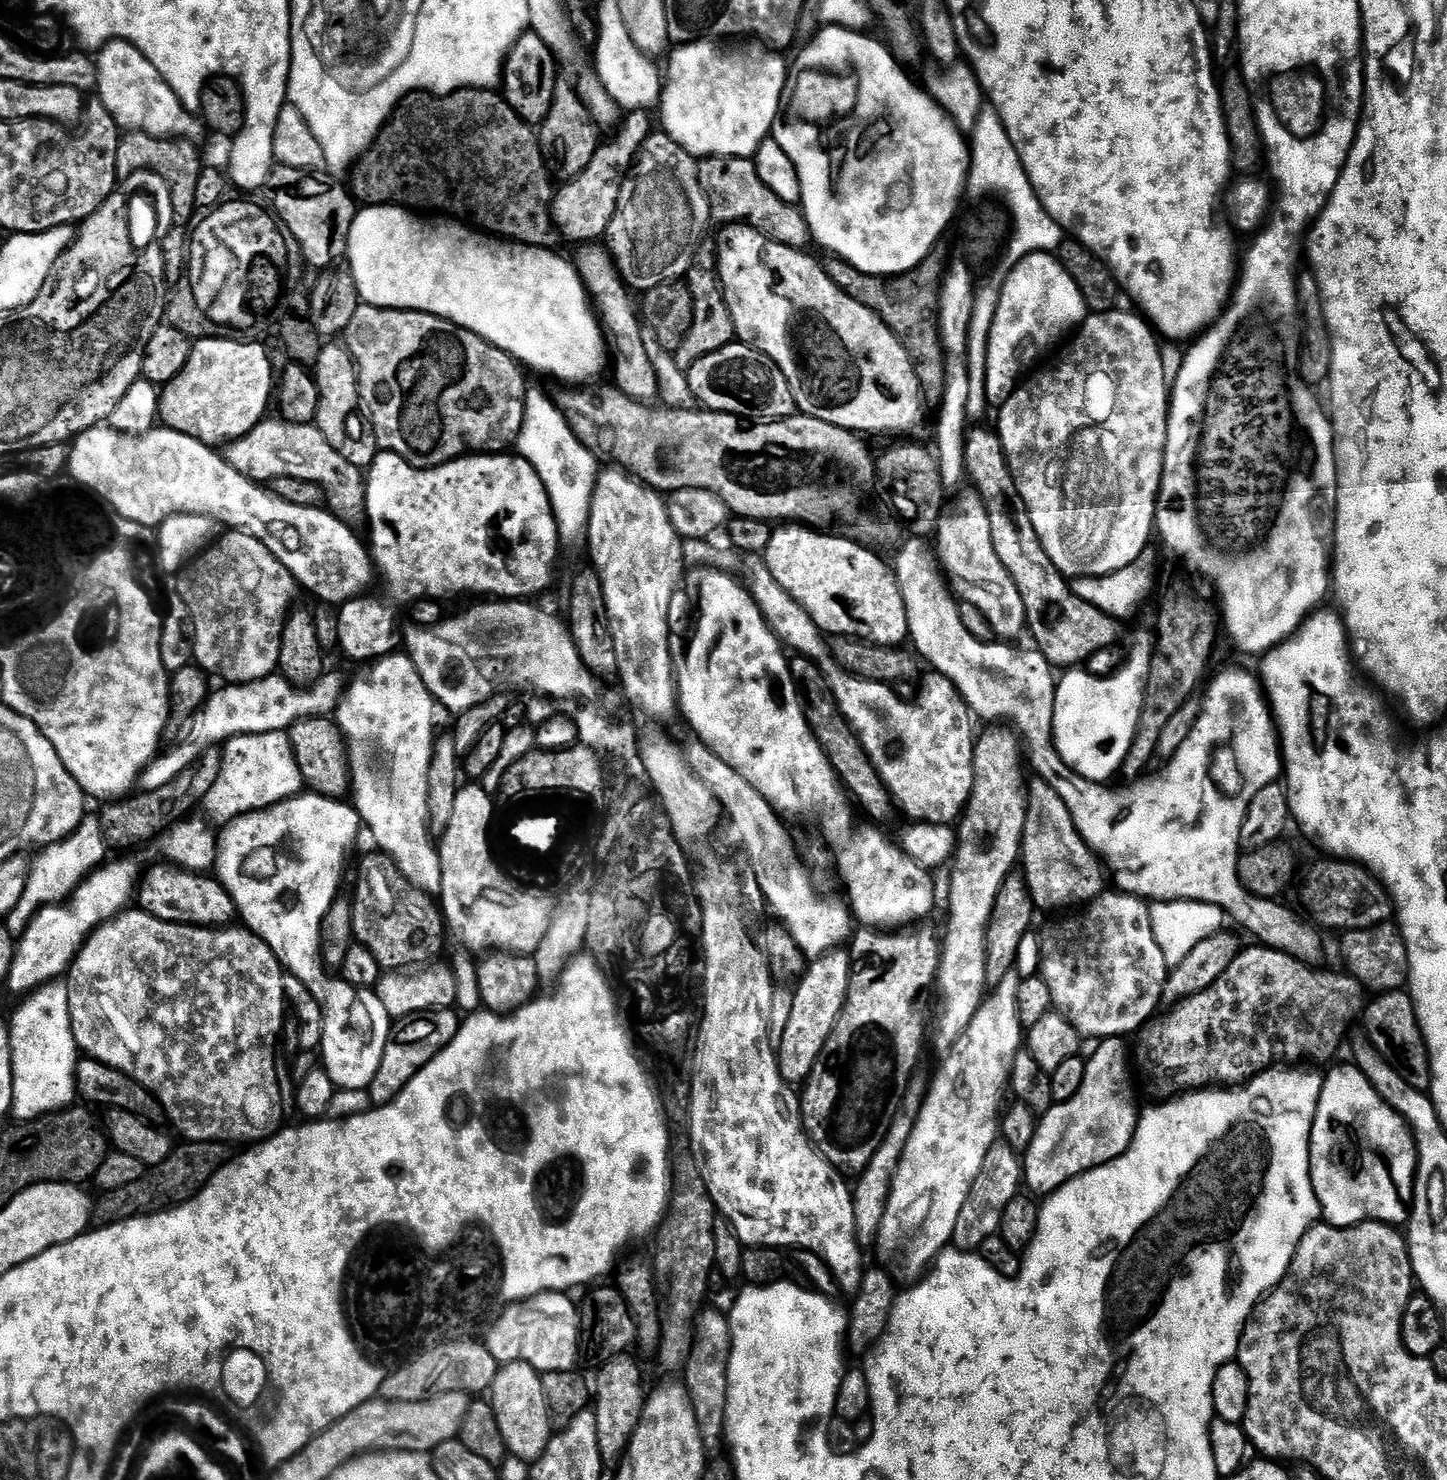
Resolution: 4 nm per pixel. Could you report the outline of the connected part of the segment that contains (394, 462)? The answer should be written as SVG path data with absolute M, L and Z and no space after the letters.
M380 450L377 453L372 460L372 465L368 468L368 476L366 472L364 489L366 520L372 523L370 542L373 544L416 544L416 548L444 548L444 552L440 552L440 564L444 564L444 568L440 568L440 580L432 580L432 588L436 588L436 592L441 592L444 598L451 597L452 592L493 592L491 595L496 598L532 598L535 592L544 592L551 586L556 551L561 551L562 545L547 490L531 462L517 458L515 455L508 456L509 454L469 454L437 468L416 468L393 452Z

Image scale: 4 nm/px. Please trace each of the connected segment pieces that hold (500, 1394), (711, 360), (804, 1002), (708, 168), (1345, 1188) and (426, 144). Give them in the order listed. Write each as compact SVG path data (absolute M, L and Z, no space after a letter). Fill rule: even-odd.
M525 1361L501 1363L496 1369L496 1377L490 1389L490 1403L495 1431L500 1431L500 1440L508 1447L509 1454L520 1460L539 1461L548 1451L554 1431L538 1372Z
M731 342L698 358L686 371L689 388L705 409L725 412L749 422L779 420L797 411L788 383L763 352L744 342Z
M837 950L813 959L809 963L812 965L809 968L807 965L799 977L800 985L792 996L792 1005L789 1006L788 1017L784 1020L784 1029L780 1032L780 1045L774 1048L776 1067L780 1069L781 1080L785 1082L798 1079L801 1081L812 1071L812 1061L816 1059L816 1053L824 1043L826 1029L831 1025L838 1005L846 995L846 985L854 968L854 964L848 961L849 953L845 952Z
M710 156L701 159L698 164L698 184L703 196L710 202L713 221L721 220L721 225L724 226L739 222L755 228L779 244L801 250L809 247L810 233L803 211L797 205L787 204L778 198L762 182L756 170L755 159L747 156Z
M1351 1063L1332 1068L1324 1076L1312 1133L1308 1138L1308 1166L1323 1219L1335 1228L1349 1228L1351 1224L1365 1224L1368 1220L1393 1226L1407 1221L1410 1208L1406 1202L1411 1201L1412 1187L1416 1184L1416 1149L1412 1129Z
M462 88L457 92L445 92L443 94L429 94L427 92L413 92L404 97L396 105L395 111L389 116L387 123L381 129L375 143L364 153L355 165L356 173L352 176L351 191L355 199L364 206L395 206L407 208L417 214L435 214L440 218L459 220L487 235L502 240L510 240L517 244L530 244L534 248L547 248L553 242L554 236L554 188L552 192L553 177L546 163L546 157L542 151L541 141L535 136L533 125L525 122L523 118L509 106L507 99L499 91L487 88Z

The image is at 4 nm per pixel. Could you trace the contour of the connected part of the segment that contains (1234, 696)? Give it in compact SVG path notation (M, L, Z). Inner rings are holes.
M1232 668L1229 672L1218 673L1208 688L1208 697L1202 700L1203 708L1196 724L1189 732L1189 737L1182 742L1172 758L1163 765L1165 768L1157 776L1136 780L1133 784L1126 785L1125 788L1108 788L1112 786L1069 774L1068 765L1056 755L1056 752L1048 752L1048 748L1036 748L1036 760L1040 760L1040 768L1044 768L1040 776L1051 778L1052 789L1060 795L1062 802L1066 802L1066 806L1074 818L1074 826L1080 831L1080 837L1088 843L1088 847L1099 853L1105 861L1107 859L1113 860L1117 870L1124 872L1123 891L1129 892L1132 896L1139 896L1148 902L1156 902L1160 896L1175 896L1177 900L1188 900L1188 884L1204 884L1204 880L1239 880L1238 862L1242 855L1240 831L1244 825L1244 816L1248 813L1250 802L1256 797L1258 790L1277 783L1282 776L1282 749L1278 739L1278 729L1269 705L1266 703L1261 681L1255 675L1253 676L1248 672L1243 672L1240 668Z

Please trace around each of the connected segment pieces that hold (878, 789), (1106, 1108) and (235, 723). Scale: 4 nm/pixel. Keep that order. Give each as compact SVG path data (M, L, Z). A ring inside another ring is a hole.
M797 655L795 659L790 664L792 678L801 689L809 688L808 696L806 692L806 715L815 735L822 741L822 747L827 752L829 760L832 761L836 775L840 777L843 787L851 793L854 800L854 795L856 795L855 803L857 805L860 803L868 811L867 819L877 825L885 826L884 824L890 823L895 816L898 816L898 809L891 794L888 793L888 787L880 780L880 775L876 773L876 767L864 753L864 748L856 739L855 732L848 727L844 717L841 716L835 700L825 691L824 677L820 675L816 665L804 655Z
M1119 1036L1101 1039L1096 1053L1087 1057L1080 1089L1068 1100L1053 1103L1053 1108L1039 1117L1036 1132L1022 1156L1022 1180L1026 1188L1028 1184L1029 1193L1051 1194L1091 1168L1117 1160L1130 1146L1136 1133L1138 1107L1128 1077L1130 1048L1124 1043Z
M332 670L307 686L293 684L283 674L273 674L249 684L225 683L211 693L192 719L188 721L180 740L168 753L157 755L156 759L144 769L138 784L145 792L153 792L178 778L206 752L227 745L236 736L253 736L267 732L283 732L291 729L299 720L324 718L335 713L340 705L340 697L346 691L346 680Z

